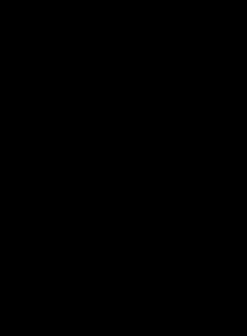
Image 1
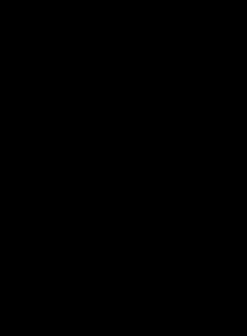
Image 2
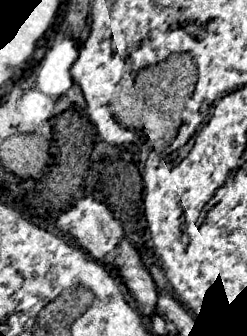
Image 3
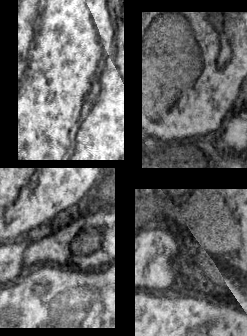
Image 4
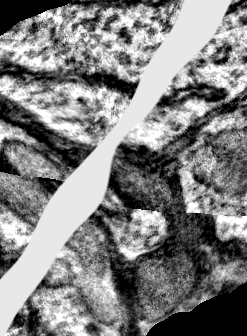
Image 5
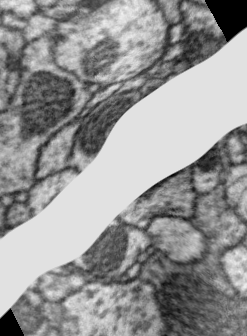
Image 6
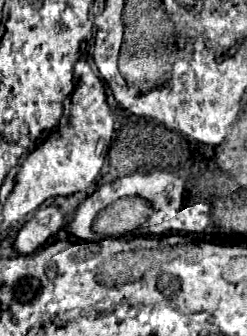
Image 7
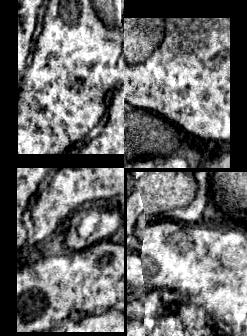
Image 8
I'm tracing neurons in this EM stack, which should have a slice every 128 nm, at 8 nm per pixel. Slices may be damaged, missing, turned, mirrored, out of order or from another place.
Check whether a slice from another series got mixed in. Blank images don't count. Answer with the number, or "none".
6

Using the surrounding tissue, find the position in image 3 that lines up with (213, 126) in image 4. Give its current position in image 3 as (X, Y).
(77, 74)

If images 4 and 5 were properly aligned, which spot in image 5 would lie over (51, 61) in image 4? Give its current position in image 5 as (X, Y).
(153, 18)

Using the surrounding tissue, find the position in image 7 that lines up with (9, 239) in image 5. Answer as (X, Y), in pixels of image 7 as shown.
(147, 307)

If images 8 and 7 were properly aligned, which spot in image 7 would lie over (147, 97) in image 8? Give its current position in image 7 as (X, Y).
(154, 100)

